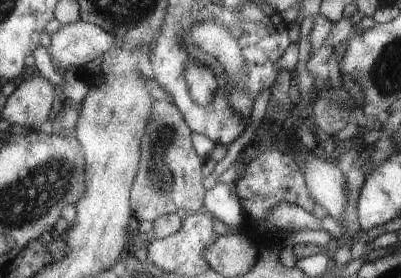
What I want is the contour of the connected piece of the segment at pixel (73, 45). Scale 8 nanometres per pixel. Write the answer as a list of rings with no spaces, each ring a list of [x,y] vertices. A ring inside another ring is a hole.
[[[82,19],[63,25],[51,35],[50,58],[59,68],[82,68],[113,48],[113,35],[99,25]]]

